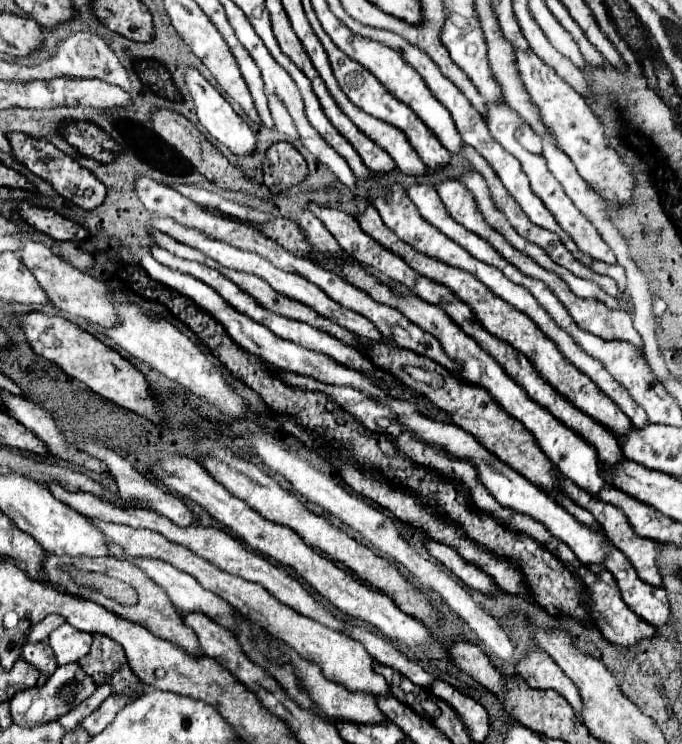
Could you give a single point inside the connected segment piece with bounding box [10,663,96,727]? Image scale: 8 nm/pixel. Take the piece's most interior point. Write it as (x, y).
(68, 686)

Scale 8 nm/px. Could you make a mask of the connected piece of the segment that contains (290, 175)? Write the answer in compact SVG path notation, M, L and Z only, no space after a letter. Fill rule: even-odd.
M286 141L272 143L264 157L264 183L272 193L286 191L292 185L298 185L308 173L304 157Z

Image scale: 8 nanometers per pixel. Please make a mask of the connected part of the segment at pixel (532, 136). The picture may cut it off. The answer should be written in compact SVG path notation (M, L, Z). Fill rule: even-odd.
M522 127L518 133L516 133L516 141L528 149L530 153L536 153L540 155L540 137L530 129L530 127Z

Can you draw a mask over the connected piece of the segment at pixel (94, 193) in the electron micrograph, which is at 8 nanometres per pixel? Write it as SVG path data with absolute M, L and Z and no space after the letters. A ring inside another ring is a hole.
M12 133L12 135L14 135L14 139L10 139L12 157L18 163L22 163L26 169L30 169L34 175L48 181L64 199L70 199L72 203L76 203L76 205L80 205L84 209L98 207L104 201L106 187L88 169L80 167L72 157L64 155L60 149L56 149L48 141L40 141L36 137L30 137L30 135L24 135L24 133Z

